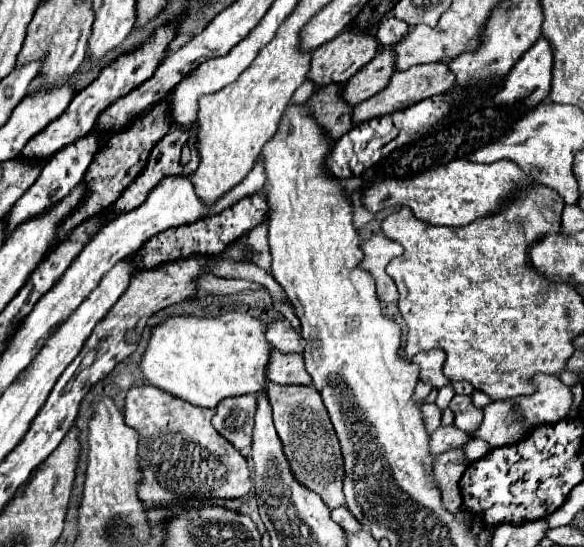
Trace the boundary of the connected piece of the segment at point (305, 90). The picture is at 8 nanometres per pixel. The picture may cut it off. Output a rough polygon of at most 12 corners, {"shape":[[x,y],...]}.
{"shape":[[305,80],[291,96],[289,104],[303,104],[313,92],[315,84]]}

